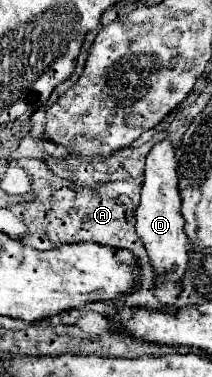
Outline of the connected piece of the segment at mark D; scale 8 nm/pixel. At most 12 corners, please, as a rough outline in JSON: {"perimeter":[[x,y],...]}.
{"perimeter":[[157,143],[145,165],[137,235],[155,297],[173,307],[189,261],[177,159]]}

